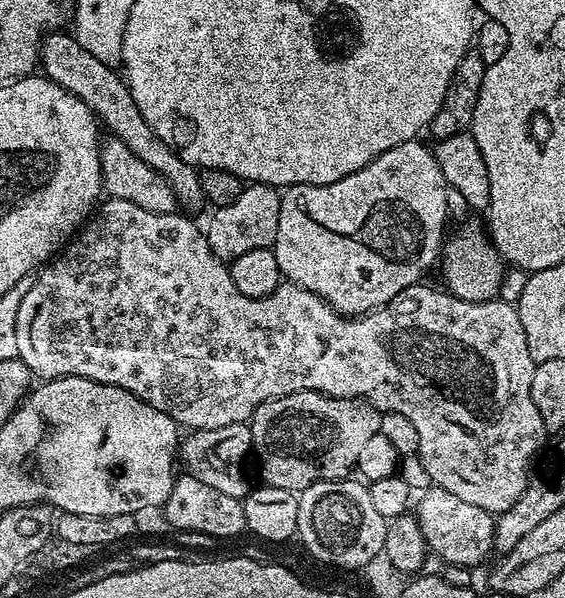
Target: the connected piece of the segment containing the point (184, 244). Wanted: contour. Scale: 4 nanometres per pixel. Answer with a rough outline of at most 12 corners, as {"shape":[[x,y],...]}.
{"shape":[[112,197],[19,358],[187,431],[297,391],[417,427],[493,515],[549,434],[518,308],[427,283],[249,299],[186,214]]}

